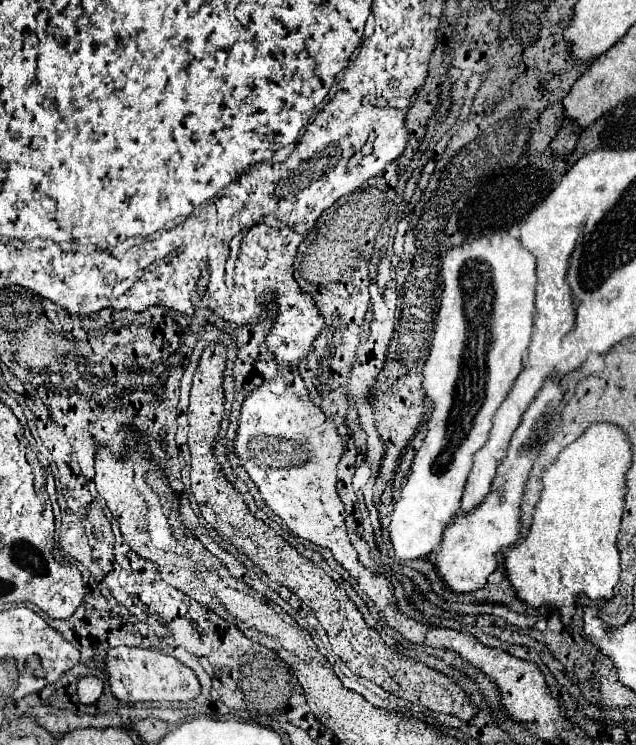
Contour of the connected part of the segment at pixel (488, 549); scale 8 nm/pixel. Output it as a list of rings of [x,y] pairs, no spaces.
[[[547,380],[541,392],[537,394],[537,398],[533,400],[533,404],[523,414],[521,424],[511,438],[507,456],[499,464],[499,470],[491,484],[493,490],[489,492],[489,496],[483,500],[479,508],[475,508],[475,512],[471,512],[469,516],[455,518],[453,524],[445,528],[443,540],[429,556],[429,560],[433,562],[435,570],[439,572],[439,576],[443,578],[443,582],[451,592],[465,594],[465,592],[483,588],[487,582],[487,576],[497,568],[497,554],[513,546],[515,540],[519,538],[519,528],[521,528],[519,502],[523,498],[523,488],[525,488],[531,464],[539,454],[541,442],[547,442],[551,434],[555,434],[559,428],[563,406],[565,402],[563,402],[563,392],[559,382]]]

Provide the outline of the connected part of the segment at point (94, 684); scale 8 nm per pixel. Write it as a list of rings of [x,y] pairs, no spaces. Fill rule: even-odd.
[[[85,676],[79,680],[77,684],[77,696],[81,704],[95,704],[97,698],[101,696],[103,690],[103,682],[97,676]]]

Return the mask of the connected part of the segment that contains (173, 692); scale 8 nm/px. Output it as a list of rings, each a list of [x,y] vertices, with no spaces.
[[[111,648],[105,654],[105,672],[109,676],[109,688],[113,696],[127,704],[137,702],[191,702],[199,696],[199,680],[191,668],[165,656],[157,650],[143,648]]]

